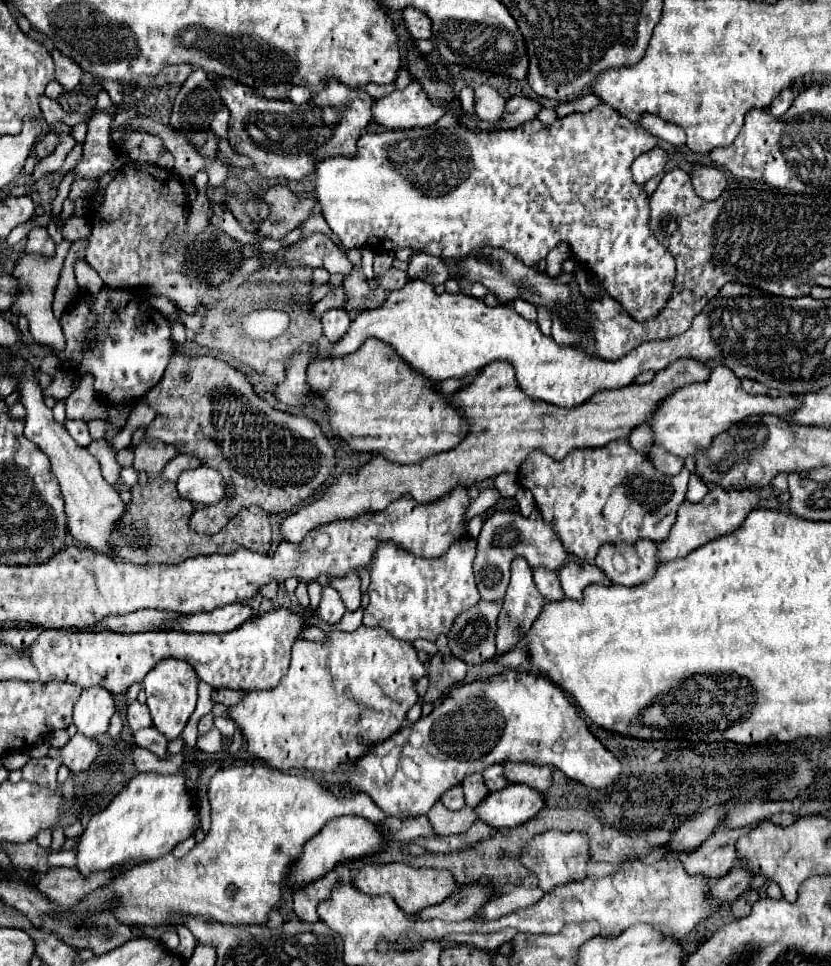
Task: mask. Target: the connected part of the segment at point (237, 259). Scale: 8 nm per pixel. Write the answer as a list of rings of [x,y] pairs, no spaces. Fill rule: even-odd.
[[[130,161],[114,173],[104,189],[102,203],[96,209],[88,209],[92,233],[88,237],[86,261],[108,287],[148,289],[148,293],[164,295],[184,313],[194,315],[198,307],[206,305],[206,291],[230,281],[240,269],[242,245],[212,223],[192,243],[182,245],[188,215],[190,203],[176,173],[156,163]],[[168,235],[174,235],[172,247],[162,251]]]

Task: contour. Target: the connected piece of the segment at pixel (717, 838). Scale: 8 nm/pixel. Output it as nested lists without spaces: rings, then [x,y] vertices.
[[[748,827],[716,831],[708,841],[692,851],[688,859],[684,859],[686,871],[692,875],[708,875],[710,879],[726,875],[736,861],[736,841],[748,831]]]

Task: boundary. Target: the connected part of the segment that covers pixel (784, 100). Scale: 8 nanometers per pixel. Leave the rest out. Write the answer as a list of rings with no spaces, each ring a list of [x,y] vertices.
[[[788,87],[788,91],[782,91],[780,95],[776,95],[776,99],[772,101],[772,107],[768,111],[776,117],[784,115],[790,109],[792,101],[794,101],[794,87]]]

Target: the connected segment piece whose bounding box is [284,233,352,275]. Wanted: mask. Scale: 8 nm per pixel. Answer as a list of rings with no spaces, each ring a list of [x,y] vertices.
[[[314,233],[306,241],[286,249],[284,259],[290,265],[310,265],[322,267],[330,273],[348,275],[352,271],[352,261],[346,257],[346,251],[340,251],[326,235]]]

